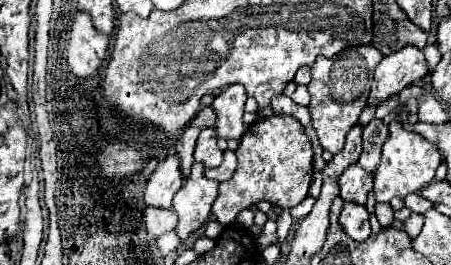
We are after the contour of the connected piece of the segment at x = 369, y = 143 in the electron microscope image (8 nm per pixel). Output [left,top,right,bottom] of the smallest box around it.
[358,120,388,176]

